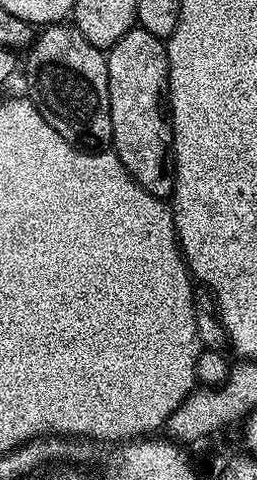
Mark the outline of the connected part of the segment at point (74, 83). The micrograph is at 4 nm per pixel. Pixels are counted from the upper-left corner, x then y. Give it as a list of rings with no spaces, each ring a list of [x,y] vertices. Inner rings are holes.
[[[65,22],[46,25],[37,32],[24,55],[24,75],[30,86],[28,98],[39,113],[68,141],[79,149],[97,151],[106,149],[112,143],[112,113],[110,112],[110,94],[108,93],[108,65],[103,48],[92,45],[78,32],[78,28]]]

